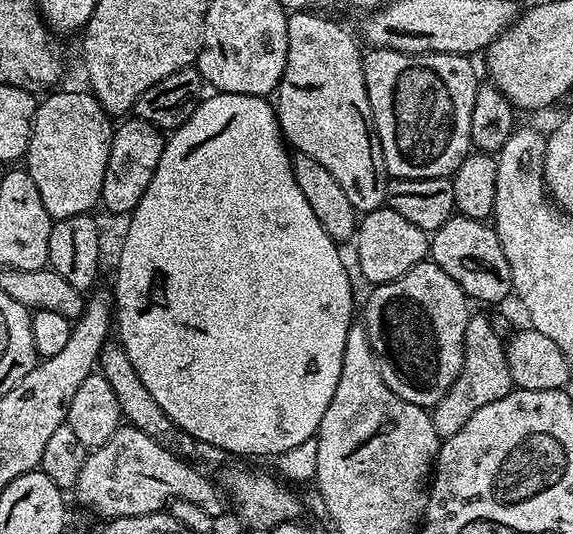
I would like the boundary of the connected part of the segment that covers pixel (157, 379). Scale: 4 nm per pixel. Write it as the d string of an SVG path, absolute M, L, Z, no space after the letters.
M218 91L204 96L197 111L164 140L161 163L157 163L153 183L149 183L141 203L129 214L131 222L119 253L119 274L115 277L113 292L113 321L117 326L118 344L123 346L125 355L129 355L133 371L137 371L141 383L145 383L145 391L157 399L157 407L161 407L173 425L205 443L223 448L228 455L274 459L289 451L289 447L312 440L319 432L321 418L329 411L329 402L335 397L337 379L341 379L345 339L351 334L351 312L355 309L351 277L343 266L340 246L327 234L325 227L317 223L309 199L301 195L301 187L297 187L293 175L292 160L279 129L275 106L267 97Z

